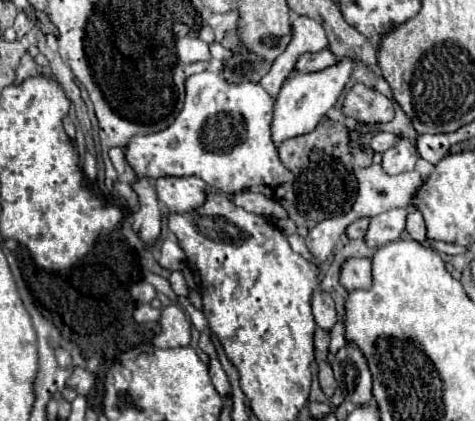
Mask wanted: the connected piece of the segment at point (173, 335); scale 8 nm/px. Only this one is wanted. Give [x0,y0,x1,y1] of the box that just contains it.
[151,304,191,348]

